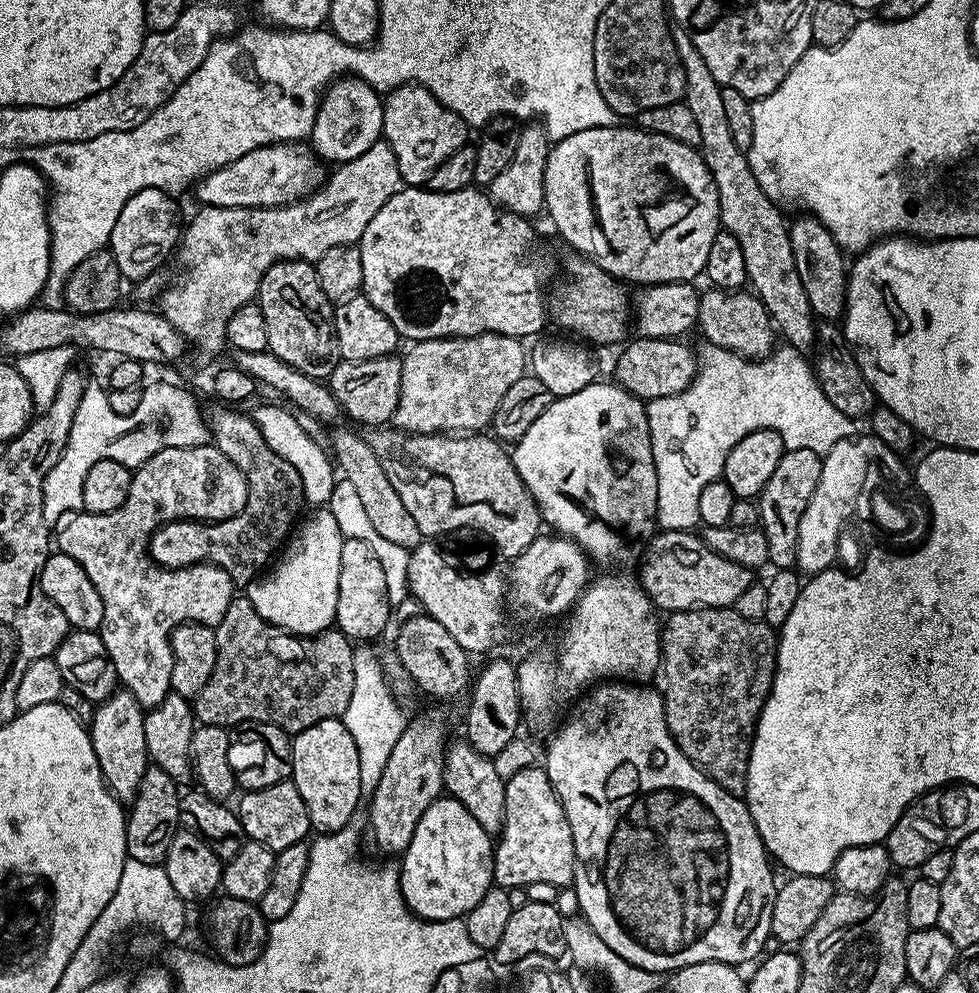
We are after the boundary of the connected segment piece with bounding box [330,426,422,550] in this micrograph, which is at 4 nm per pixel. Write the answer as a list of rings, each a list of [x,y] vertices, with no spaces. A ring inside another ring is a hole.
[[[340,427],[331,429],[332,448],[330,444],[330,455],[339,475],[355,487],[370,523],[374,525],[374,530],[378,530],[378,534],[382,534],[382,538],[389,539],[390,542],[394,542],[394,546],[402,550],[415,548],[422,540],[418,522],[414,522],[410,510],[406,510],[402,498],[398,498],[398,490],[394,490],[390,478],[386,478],[386,470],[382,470],[382,462],[378,462],[374,450],[370,450],[368,441],[363,435],[358,436],[350,429]]]

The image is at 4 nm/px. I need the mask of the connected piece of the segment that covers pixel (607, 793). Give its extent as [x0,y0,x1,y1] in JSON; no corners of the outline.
[542,682,778,974]

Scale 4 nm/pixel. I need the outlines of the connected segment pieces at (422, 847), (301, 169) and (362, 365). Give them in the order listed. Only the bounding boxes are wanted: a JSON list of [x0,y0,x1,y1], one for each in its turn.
[[399,800,494,920],[194,142,326,208],[327,355,402,426]]

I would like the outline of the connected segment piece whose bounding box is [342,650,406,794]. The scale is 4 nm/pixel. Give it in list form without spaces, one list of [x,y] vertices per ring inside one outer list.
[[[354,651],[354,694],[350,694],[350,706],[346,706],[342,719],[358,746],[361,793],[371,794],[378,786],[378,778],[382,778],[382,770],[386,770],[386,761],[390,759],[390,750],[394,750],[394,742],[402,738],[406,715],[396,705],[395,698],[378,656],[376,660],[372,652]]]

